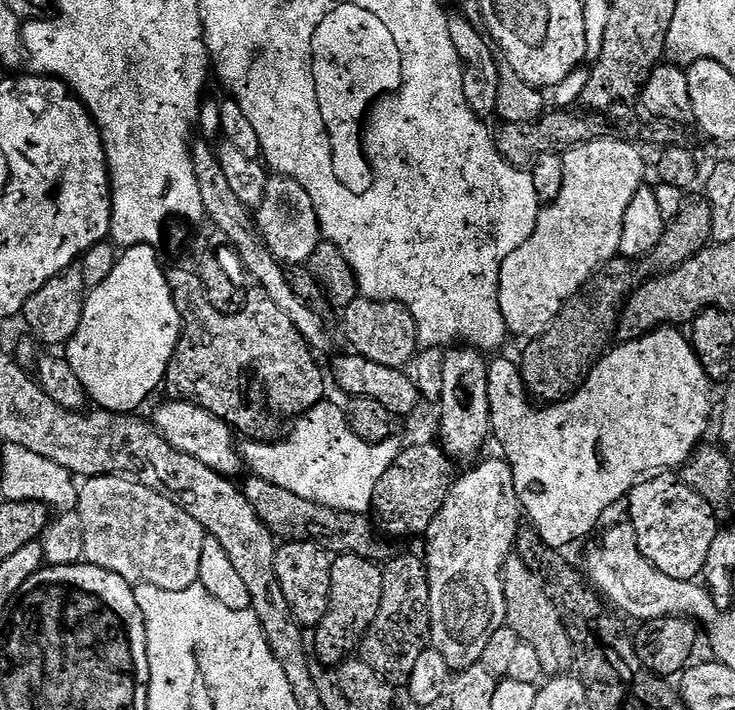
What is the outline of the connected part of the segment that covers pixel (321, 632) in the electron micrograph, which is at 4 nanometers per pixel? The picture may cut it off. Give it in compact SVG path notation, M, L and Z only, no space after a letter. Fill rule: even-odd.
M354 554L337 555L330 570L330 598L322 622L316 625L314 656L326 667L336 670L359 649L382 606L384 569L377 561Z

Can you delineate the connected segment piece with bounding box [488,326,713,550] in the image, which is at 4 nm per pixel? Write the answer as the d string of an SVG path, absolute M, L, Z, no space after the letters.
M665 326L640 340L613 347L598 361L595 370L574 395L540 406L544 408L532 408L533 401L515 359L493 359L489 363L491 435L500 439L504 447L503 459L516 476L523 515L532 519L529 520L531 527L551 548L564 550L567 544L590 535L604 511L619 500L621 503L641 478L661 470L672 470L668 468L679 469L707 437L704 435L712 416L713 385L706 370L702 370L702 362L698 362L691 339L680 332L683 331L679 327Z

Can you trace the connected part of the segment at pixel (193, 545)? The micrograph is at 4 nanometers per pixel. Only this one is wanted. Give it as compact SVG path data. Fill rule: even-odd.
M127 476L89 477L77 493L85 563L118 574L127 584L186 590L200 578L204 527L170 498Z

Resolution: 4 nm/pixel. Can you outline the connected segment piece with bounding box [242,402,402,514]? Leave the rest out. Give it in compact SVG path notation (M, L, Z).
M321 402L305 412L295 421L292 433L277 444L255 438L243 445L242 460L247 471L253 476L260 476L266 482L274 482L274 486L282 486L282 490L290 490L290 494L298 494L298 498L306 498L310 502L318 502L322 506L330 506L343 512L372 512L372 499L378 482L382 482L382 474L390 470L390 466L400 456L402 444L396 438L384 440L380 444L367 444L362 438L355 436L348 425L345 409L336 404Z

